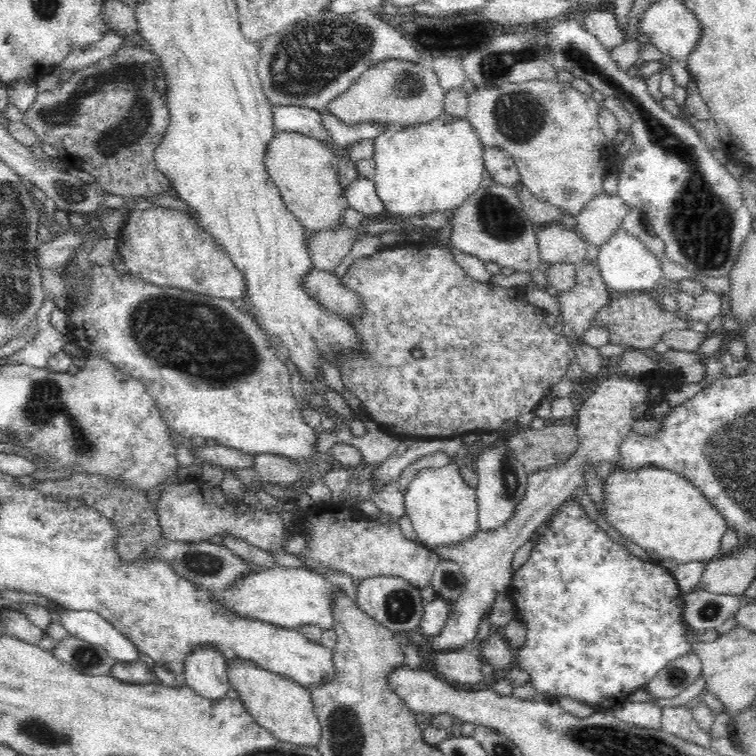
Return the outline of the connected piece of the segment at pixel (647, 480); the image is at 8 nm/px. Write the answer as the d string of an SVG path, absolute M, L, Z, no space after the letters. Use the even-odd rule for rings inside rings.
M656 467L625 470L616 468L603 479L602 502L595 503L600 516L617 530L623 538L640 546L649 554L657 554L661 560L669 560L674 564L686 564L692 561L716 559L721 538L728 530L722 515L708 502L702 493L691 482L678 474Z

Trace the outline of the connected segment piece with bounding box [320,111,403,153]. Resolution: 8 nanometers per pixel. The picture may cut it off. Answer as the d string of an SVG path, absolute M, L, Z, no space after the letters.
M326 111L321 112L320 124L328 135L338 153L348 149L353 143L364 139L375 139L390 130L403 128L391 127L390 123L380 121L346 122L340 117Z

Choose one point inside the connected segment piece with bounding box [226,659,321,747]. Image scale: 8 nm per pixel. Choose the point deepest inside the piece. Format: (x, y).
(284, 708)

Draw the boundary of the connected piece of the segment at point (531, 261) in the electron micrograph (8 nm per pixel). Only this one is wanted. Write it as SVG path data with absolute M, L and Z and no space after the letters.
M481 186L466 198L460 208L451 213L449 224L452 224L452 246L460 252L526 274L545 267L540 257L536 224L526 215L520 196L508 186Z

